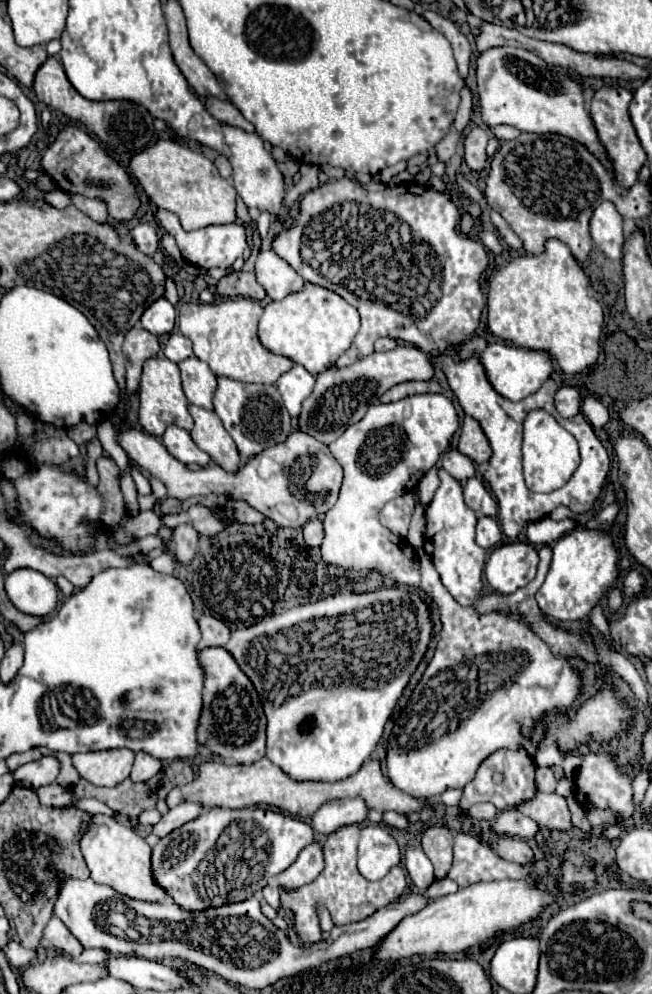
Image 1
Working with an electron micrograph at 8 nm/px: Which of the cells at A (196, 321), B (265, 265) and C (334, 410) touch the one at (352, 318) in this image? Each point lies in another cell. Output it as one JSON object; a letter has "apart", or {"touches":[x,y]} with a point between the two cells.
{"A":{"touches":[265,346]},"B":{"touches":[288,294]},"C":{"touches":[323,371]}}

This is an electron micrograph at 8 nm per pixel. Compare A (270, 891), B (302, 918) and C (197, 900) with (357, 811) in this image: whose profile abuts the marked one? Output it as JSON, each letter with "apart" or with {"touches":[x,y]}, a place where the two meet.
{"A":"apart","B":{"touches":[343,826]},"C":{"touches":[313,827]}}

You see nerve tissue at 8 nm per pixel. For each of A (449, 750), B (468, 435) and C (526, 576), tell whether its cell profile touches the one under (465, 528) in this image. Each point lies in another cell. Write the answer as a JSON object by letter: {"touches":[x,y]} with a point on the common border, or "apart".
{"A":{"touches":[444,586]},"B":"apart","C":{"touches":[483,568]}}

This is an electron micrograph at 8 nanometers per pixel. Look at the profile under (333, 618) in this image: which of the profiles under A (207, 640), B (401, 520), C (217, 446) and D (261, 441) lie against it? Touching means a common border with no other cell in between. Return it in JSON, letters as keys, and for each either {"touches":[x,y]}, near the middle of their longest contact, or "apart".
{"A":{"touches":[228,640]},"B":"apart","C":"apart","D":"apart"}

